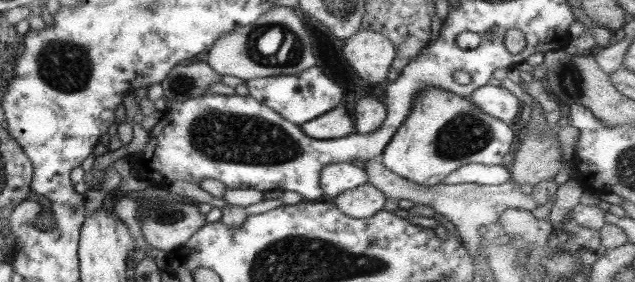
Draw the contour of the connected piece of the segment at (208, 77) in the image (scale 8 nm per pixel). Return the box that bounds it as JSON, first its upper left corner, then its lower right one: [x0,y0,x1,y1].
[160,59,221,104]

